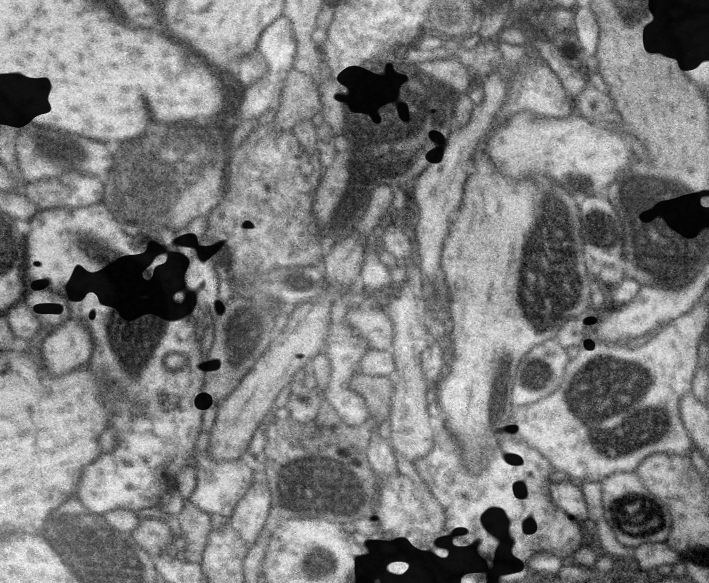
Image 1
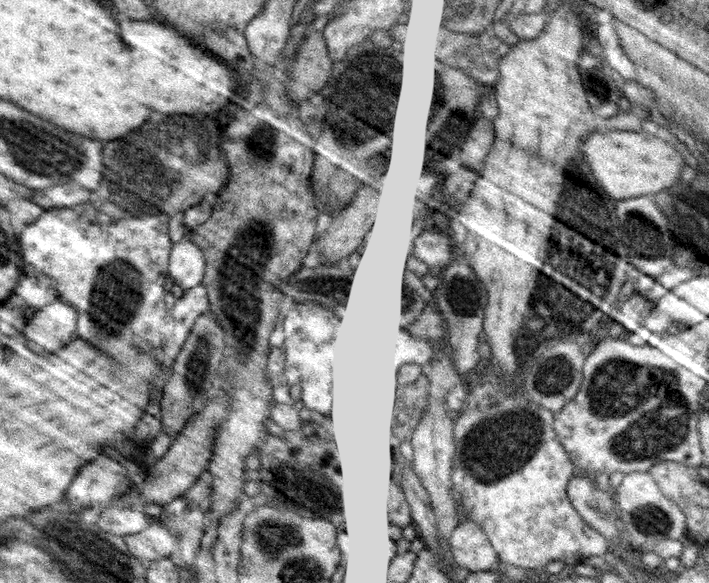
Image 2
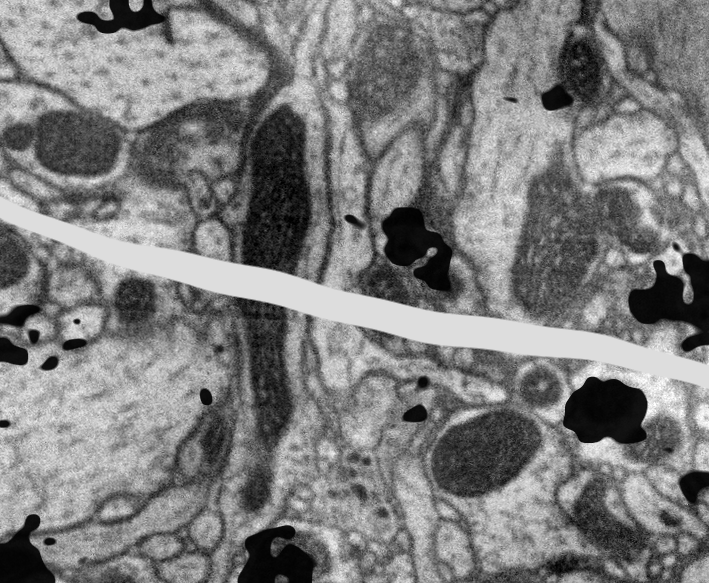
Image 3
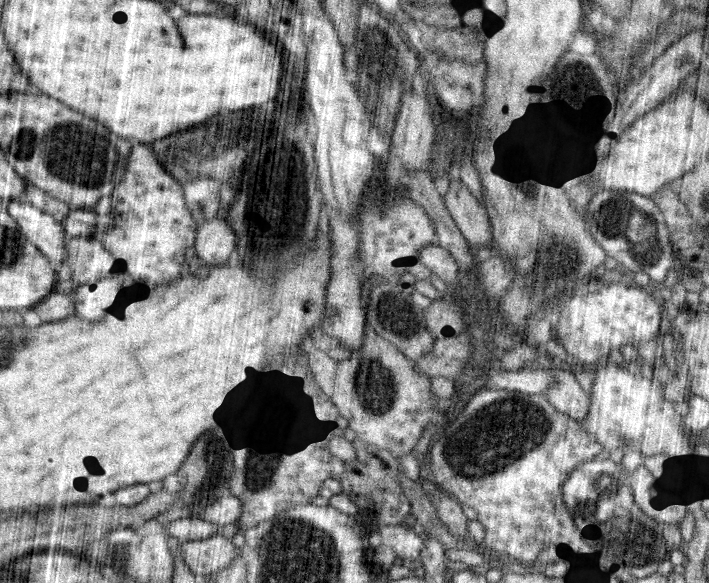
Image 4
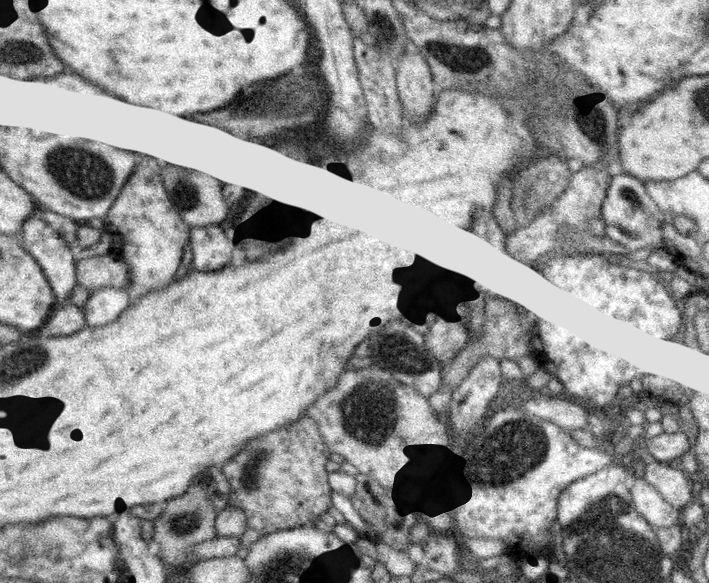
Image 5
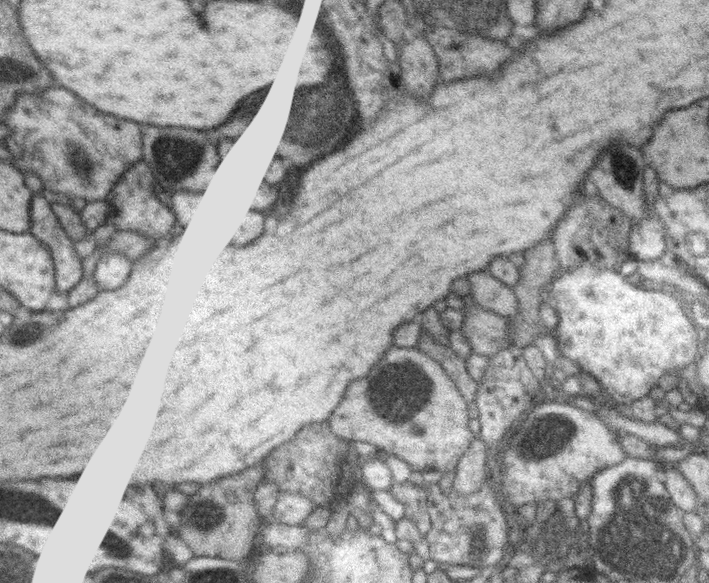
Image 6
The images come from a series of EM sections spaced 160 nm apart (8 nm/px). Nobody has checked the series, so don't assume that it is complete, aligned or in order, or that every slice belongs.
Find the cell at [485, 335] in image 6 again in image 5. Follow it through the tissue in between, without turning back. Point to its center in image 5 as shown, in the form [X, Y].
[444, 338]

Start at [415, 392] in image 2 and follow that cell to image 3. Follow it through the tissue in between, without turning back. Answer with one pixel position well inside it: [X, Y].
[419, 398]

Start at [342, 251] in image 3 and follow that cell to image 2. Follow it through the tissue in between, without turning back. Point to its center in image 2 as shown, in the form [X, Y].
[316, 342]

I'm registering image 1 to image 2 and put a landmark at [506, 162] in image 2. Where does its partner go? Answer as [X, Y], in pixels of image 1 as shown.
[484, 160]

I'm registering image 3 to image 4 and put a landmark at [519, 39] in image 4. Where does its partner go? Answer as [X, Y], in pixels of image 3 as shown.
[524, 20]

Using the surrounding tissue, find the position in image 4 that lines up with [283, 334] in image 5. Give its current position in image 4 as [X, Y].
[295, 302]

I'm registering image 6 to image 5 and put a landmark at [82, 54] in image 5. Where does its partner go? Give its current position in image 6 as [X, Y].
[47, 69]

